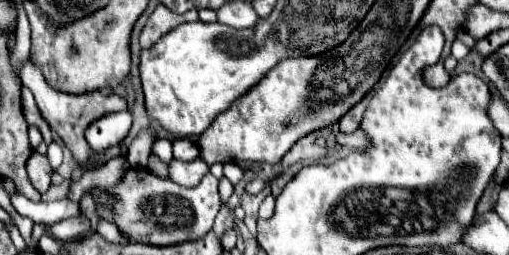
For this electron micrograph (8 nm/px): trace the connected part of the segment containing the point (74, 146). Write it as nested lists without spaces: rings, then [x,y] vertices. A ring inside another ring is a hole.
[[[27,61],[23,67],[21,67],[21,83],[25,87],[31,89],[31,93],[35,95],[35,101],[37,101],[37,107],[41,111],[41,115],[45,117],[45,121],[49,123],[49,127],[53,131],[57,131],[57,135],[63,139],[63,143],[67,145],[67,149],[73,153],[75,161],[79,165],[85,165],[87,169],[99,169],[97,165],[91,165],[89,163],[89,155],[95,153],[95,155],[101,155],[97,151],[93,151],[89,145],[87,145],[87,139],[85,139],[85,129],[89,127],[91,121],[97,121],[99,117],[103,115],[109,115],[113,111],[125,111],[127,109],[127,103],[117,97],[117,95],[101,95],[99,91],[93,91],[93,93],[83,93],[83,95],[67,95],[67,93],[61,93],[61,91],[55,91],[53,87],[47,85],[47,81],[43,79],[41,71],[31,63]]]

